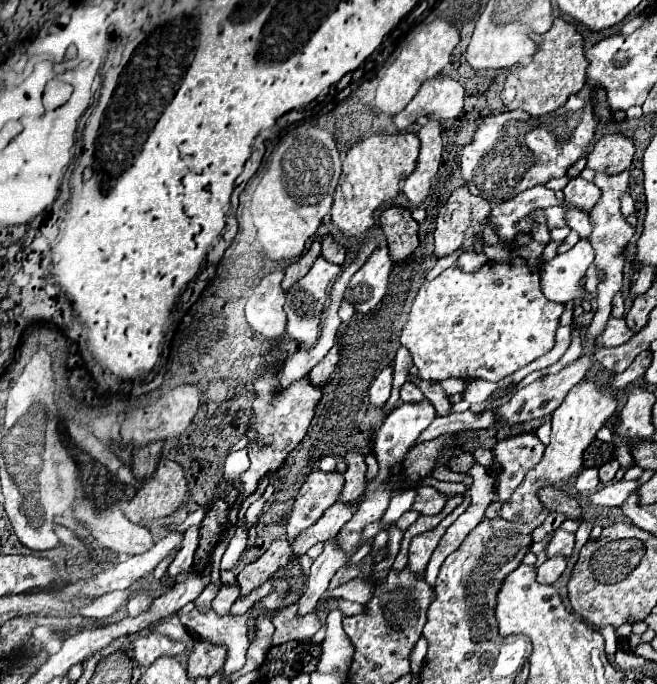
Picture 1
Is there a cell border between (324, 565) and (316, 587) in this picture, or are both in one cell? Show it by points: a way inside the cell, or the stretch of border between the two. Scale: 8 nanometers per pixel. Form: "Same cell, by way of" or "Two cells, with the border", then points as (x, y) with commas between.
Same cell, by way of (320, 576)

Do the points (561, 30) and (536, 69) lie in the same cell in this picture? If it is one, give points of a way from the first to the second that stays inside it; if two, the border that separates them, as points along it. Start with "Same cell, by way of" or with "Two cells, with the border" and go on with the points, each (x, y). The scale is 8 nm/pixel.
Same cell, by way of (561, 41)

